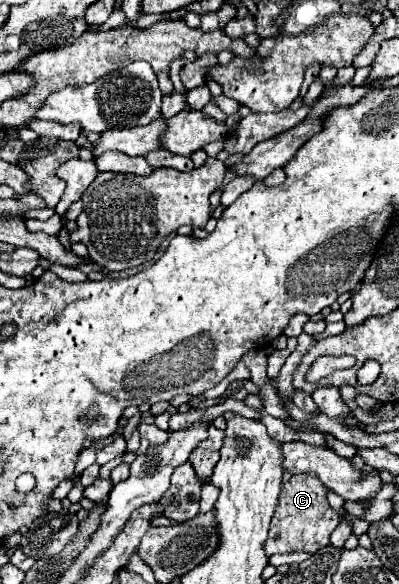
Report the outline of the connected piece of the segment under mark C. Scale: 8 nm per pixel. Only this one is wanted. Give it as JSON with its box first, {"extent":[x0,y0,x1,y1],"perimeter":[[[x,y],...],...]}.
{"extent":[264,476,338,556],"perimeter":[[[292,476],[280,490],[280,504],[272,516],[270,534],[264,542],[264,550],[268,556],[284,554],[284,552],[298,552],[304,550],[308,554],[318,552],[330,542],[330,534],[336,528],[338,512],[326,500],[326,488],[316,480],[316,476]]]}

